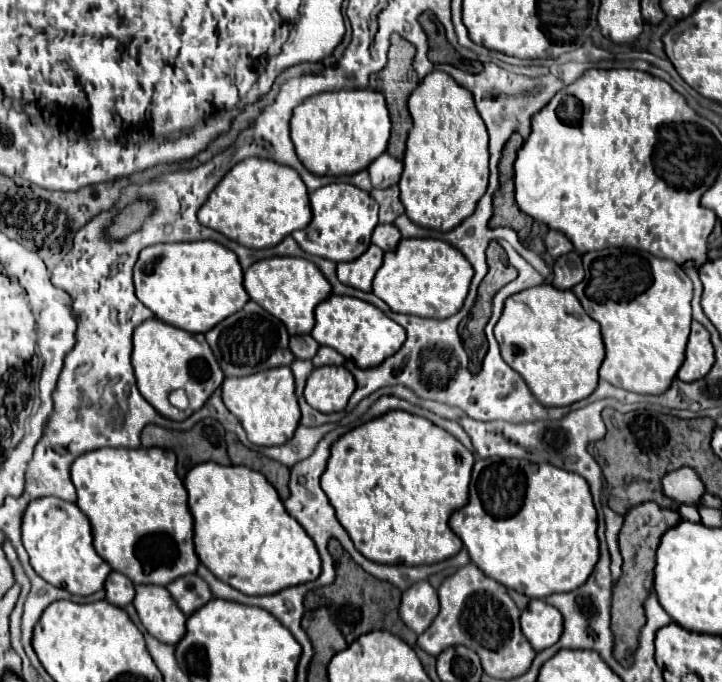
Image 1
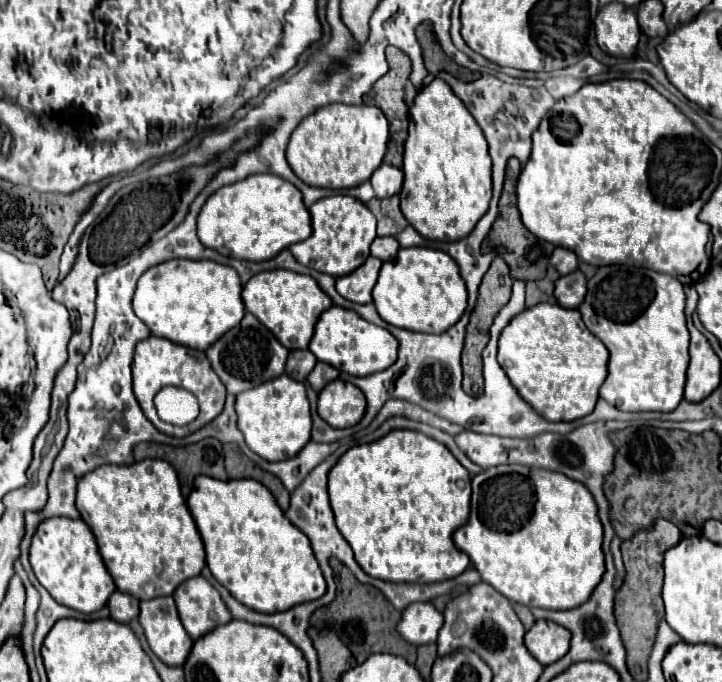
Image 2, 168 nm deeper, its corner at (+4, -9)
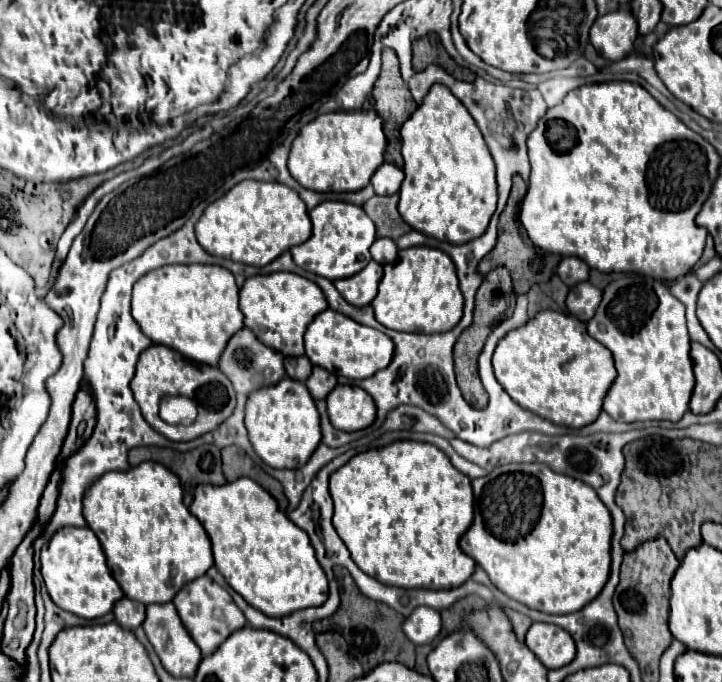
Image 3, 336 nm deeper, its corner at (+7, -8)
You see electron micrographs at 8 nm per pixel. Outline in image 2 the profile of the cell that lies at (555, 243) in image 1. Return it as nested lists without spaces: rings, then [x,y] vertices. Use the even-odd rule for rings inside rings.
[[[557,247],[557,249],[553,251],[553,255],[551,255],[551,265],[553,265],[561,275],[567,275],[567,273],[571,273],[573,269],[577,269],[577,263],[579,263],[577,255],[575,255],[573,251],[563,249],[563,247]]]

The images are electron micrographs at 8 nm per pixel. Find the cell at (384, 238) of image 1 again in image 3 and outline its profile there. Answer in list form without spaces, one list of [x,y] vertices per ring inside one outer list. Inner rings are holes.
[[[378,238],[372,246],[370,246],[370,254],[376,262],[380,264],[392,264],[398,256],[398,248],[396,248],[396,242],[394,240],[388,240],[388,238]]]

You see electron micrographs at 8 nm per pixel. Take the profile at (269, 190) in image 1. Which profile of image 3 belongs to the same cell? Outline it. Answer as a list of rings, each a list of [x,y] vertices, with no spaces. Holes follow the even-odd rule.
[[[244,180],[204,210],[196,222],[196,238],[212,256],[260,268],[310,238],[310,216],[292,188],[280,182]]]

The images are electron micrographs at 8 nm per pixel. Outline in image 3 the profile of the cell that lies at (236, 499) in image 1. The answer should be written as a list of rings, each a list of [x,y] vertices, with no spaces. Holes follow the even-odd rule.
[[[238,478],[224,486],[198,486],[190,512],[202,522],[214,550],[214,562],[226,582],[256,610],[266,616],[288,616],[296,610],[320,606],[328,600],[328,580],[320,568],[308,534],[296,528],[278,508],[276,500],[254,480]]]

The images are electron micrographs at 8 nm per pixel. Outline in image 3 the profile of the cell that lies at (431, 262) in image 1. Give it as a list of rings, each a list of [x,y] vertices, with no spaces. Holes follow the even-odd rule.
[[[414,246],[398,252],[398,260],[394,264],[384,266],[384,276],[380,280],[380,288],[376,298],[372,300],[376,320],[398,332],[448,332],[462,318],[462,292],[458,288],[456,268],[452,258],[442,250],[430,246]]]

